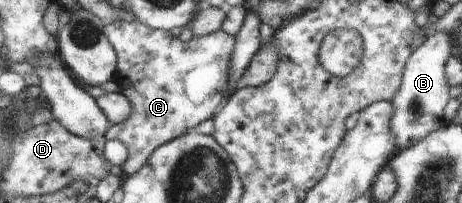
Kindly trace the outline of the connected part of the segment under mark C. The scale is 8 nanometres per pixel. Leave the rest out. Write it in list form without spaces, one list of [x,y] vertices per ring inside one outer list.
[[[124,20],[106,23],[103,32],[117,57],[112,81],[117,85],[116,91],[122,93],[132,105],[132,113],[128,115],[128,119],[124,119],[122,123],[111,124],[105,136],[108,140],[118,139],[120,143],[124,143],[128,157],[121,165],[123,177],[133,176],[140,171],[158,146],[184,135],[188,129],[203,121],[213,119],[230,99],[235,90],[230,87],[230,59],[234,53],[235,37],[221,29],[205,36],[194,35],[190,41],[183,42],[172,36],[169,31],[152,29],[138,21]]]

